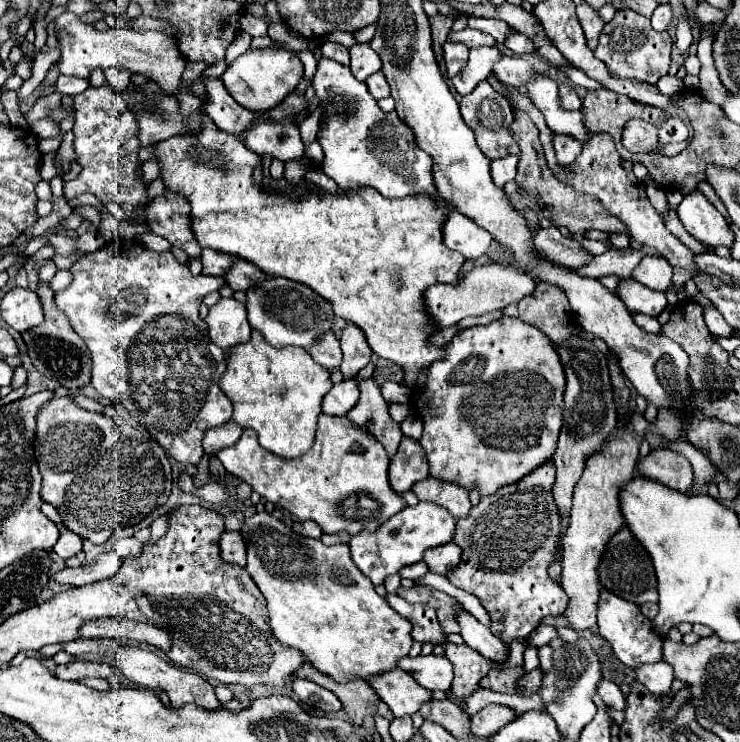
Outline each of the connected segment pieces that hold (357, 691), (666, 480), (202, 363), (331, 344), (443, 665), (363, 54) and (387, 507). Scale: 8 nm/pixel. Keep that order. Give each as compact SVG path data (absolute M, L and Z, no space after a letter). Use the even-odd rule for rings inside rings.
M304 662L292 674L292 678L312 680L312 682L320 684L322 688L334 692L340 698L344 712L348 714L348 718L354 724L362 724L366 716L384 716L386 720L394 718L390 708L372 692L372 688L368 688L368 684L362 678L352 678L348 682L336 682L328 674L316 672L316 668L312 668L312 664L308 664L308 662Z
M652 450L646 458L638 462L638 476L660 482L672 490L688 492L692 486L692 466L690 462L672 450Z
M122 238L94 254L84 254L70 272L74 280L68 288L56 292L54 302L92 352L92 386L100 396L122 404L174 460L196 466L204 454L202 438L206 430L228 422L232 418L232 404L218 386L226 368L224 350L214 346L208 336L184 336L184 322L188 320L200 328L198 306L202 298L220 290L226 280L208 274L194 276L172 252L154 252Z
M328 332L328 336L324 336L324 340L320 340L320 344L316 344L316 348L310 348L308 352L318 364L322 364L328 370L338 368L342 362L340 342L332 332Z
M404 656L396 664L398 668L404 668L408 674L414 676L418 684L422 684L428 690L448 690L454 678L452 662L446 656Z
M354 44L350 48L350 70L358 80L366 80L380 70L380 58L368 44Z
M320 414L312 448L292 460L264 450L252 430L244 430L240 440L216 452L216 458L232 476L248 482L262 498L280 504L302 522L314 520L328 534L346 530L354 536L362 530L376 530L390 516L406 508L404 498L390 490L390 458L384 446L368 430L354 426L348 418Z

